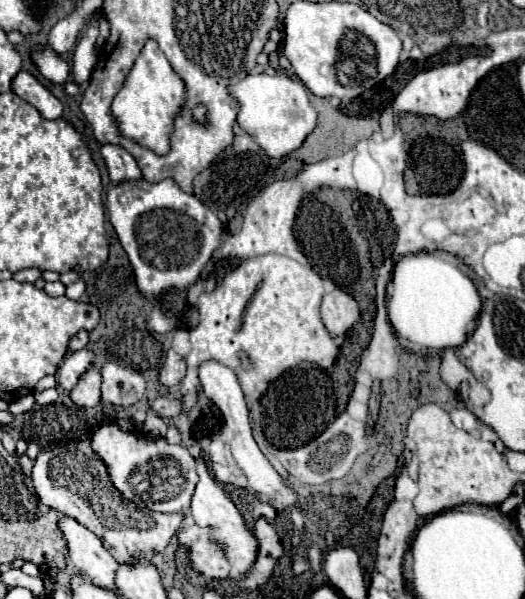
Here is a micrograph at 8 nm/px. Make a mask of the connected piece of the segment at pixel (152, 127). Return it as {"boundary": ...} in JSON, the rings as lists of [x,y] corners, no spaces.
{"boundary":[[[149,40],[133,64],[125,86],[115,96],[111,112],[117,118],[119,130],[123,136],[139,142],[145,148],[151,148],[157,154],[169,152],[169,134],[173,130],[173,116],[185,102],[185,84],[173,72],[165,54],[161,54],[155,40]]]}

